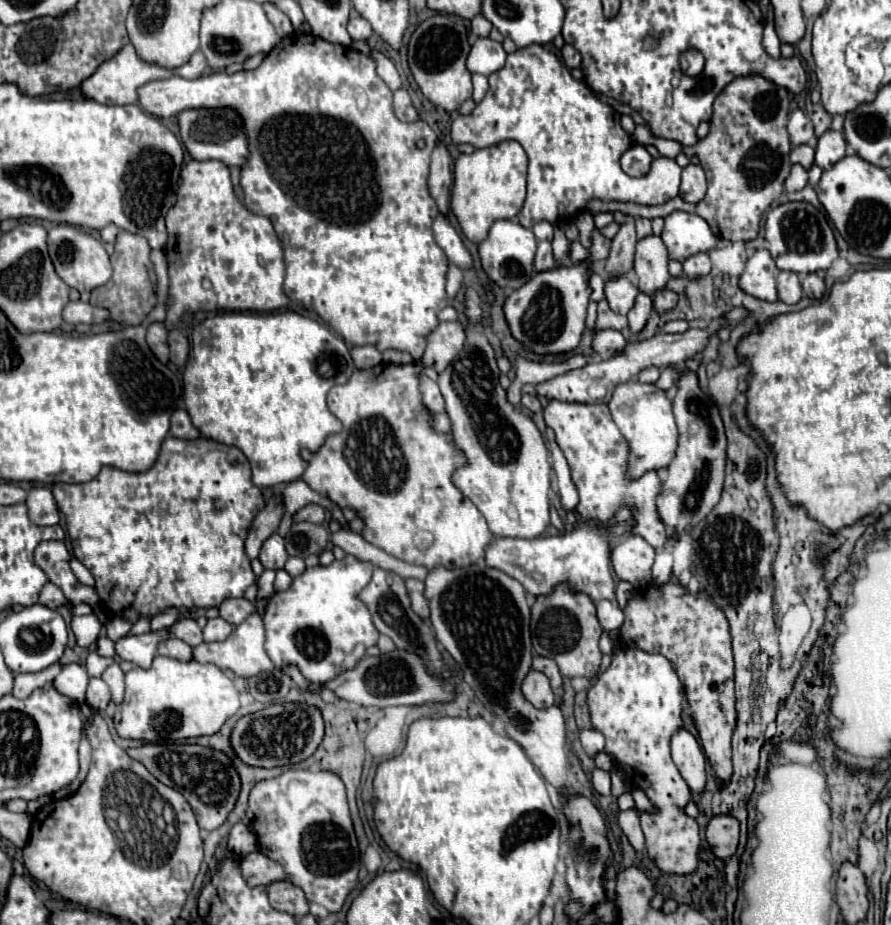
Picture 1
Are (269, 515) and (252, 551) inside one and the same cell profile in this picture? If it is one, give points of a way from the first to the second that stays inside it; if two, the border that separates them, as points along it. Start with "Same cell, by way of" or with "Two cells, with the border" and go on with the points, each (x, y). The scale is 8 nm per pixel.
Same cell, by way of (252, 537)

